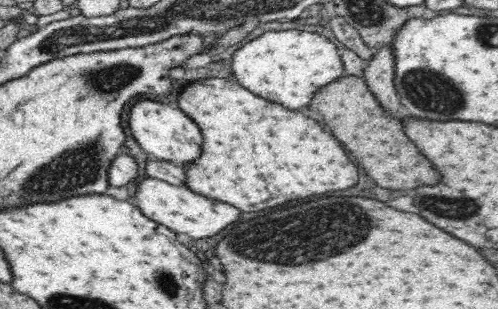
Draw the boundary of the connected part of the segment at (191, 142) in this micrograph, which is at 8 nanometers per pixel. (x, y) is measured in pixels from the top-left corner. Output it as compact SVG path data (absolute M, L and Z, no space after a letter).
M151 99L136 102L128 115L128 128L142 150L152 158L186 166L202 152L200 128L174 103L166 104Z

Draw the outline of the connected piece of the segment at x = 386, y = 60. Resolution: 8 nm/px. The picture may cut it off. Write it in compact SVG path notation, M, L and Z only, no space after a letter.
M386 44L380 50L374 51L372 58L366 62L362 76L380 106L384 108L384 112L388 112L388 116L398 116L400 110L400 98L393 83L395 68L391 44Z

